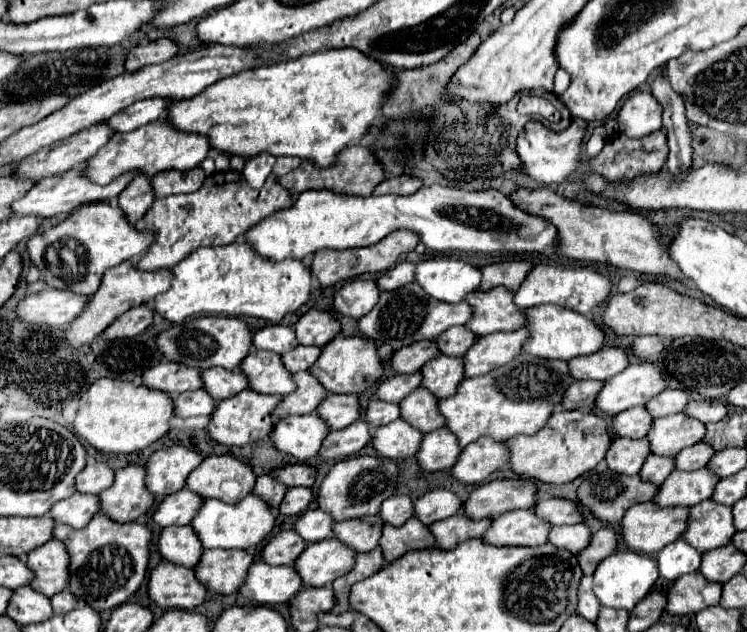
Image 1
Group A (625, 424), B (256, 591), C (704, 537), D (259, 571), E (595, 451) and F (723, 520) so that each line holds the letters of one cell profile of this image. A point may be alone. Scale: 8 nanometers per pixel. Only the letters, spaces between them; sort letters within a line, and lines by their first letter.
A
B D
C F
E

